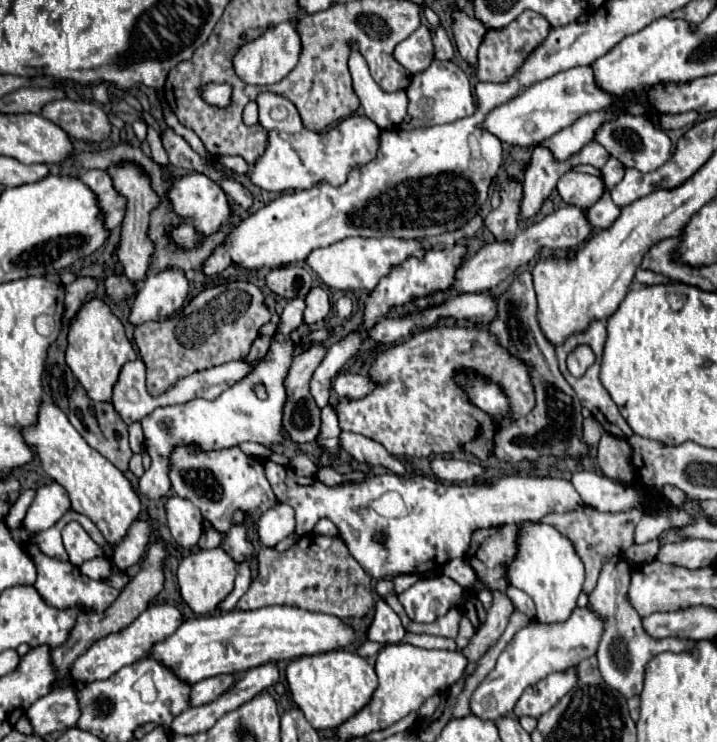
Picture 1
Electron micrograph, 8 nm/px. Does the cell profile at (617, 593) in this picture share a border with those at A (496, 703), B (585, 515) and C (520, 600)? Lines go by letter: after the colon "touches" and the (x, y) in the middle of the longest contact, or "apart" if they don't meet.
A: touches (602, 628)
B: touches (600, 569)
C: apart

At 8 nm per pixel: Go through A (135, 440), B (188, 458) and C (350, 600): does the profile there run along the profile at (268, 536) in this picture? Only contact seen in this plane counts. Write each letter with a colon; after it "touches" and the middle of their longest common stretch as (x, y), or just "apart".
A: apart
B: touches (263, 513)
C: touches (267, 546)

